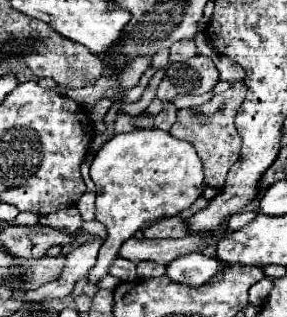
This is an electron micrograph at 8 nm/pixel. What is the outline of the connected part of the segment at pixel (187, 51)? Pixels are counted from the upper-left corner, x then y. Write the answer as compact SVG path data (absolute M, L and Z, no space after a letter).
M182 39L182 41L176 41L172 47L170 47L170 57L168 57L168 65L176 63L176 61L184 61L186 57L194 57L196 55L196 45L192 39Z

